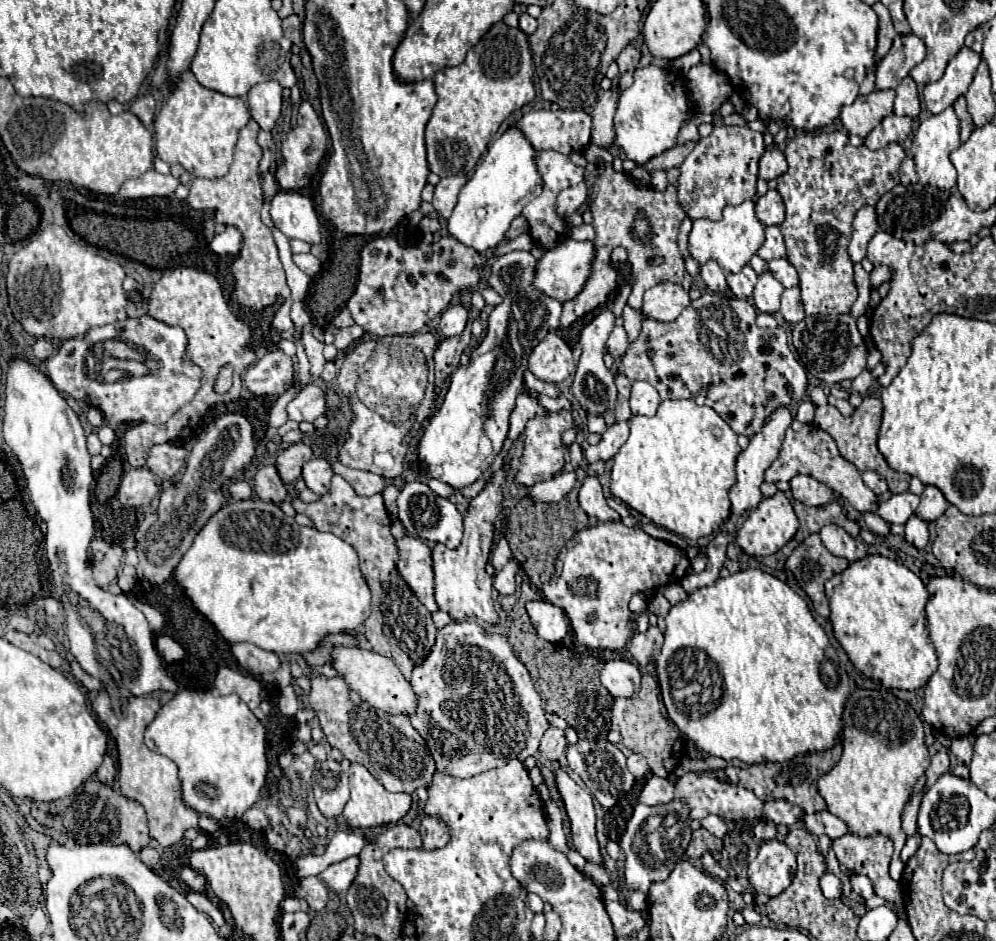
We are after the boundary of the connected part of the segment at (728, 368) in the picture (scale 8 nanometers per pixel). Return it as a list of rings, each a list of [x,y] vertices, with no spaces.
[[[706,292],[702,294],[698,300],[692,300],[692,304],[674,320],[674,322],[658,322],[654,318],[642,318],[642,332],[638,336],[636,342],[632,342],[628,346],[628,352],[622,356],[622,362],[620,362],[620,372],[626,374],[630,380],[646,380],[650,382],[662,400],[676,400],[676,398],[686,398],[686,400],[694,400],[698,406],[710,406],[714,412],[720,414],[722,420],[726,420],[730,424],[730,428],[736,432],[736,434],[746,434],[746,436],[754,436],[758,432],[758,428],[764,424],[766,416],[770,412],[774,412],[774,408],[778,408],[778,404],[786,404],[786,406],[792,406],[792,404],[798,404],[802,398],[804,398],[804,392],[806,392],[806,372],[804,368],[798,364],[798,360],[794,358],[790,346],[788,346],[788,336],[786,336],[786,330],[784,328],[760,328],[756,326],[756,308],[748,302],[748,300],[742,300],[742,298],[732,298],[732,296],[726,296],[726,294],[716,294],[716,292]]]

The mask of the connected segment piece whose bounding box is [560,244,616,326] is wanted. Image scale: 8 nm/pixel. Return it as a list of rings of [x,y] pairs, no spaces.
[[[594,244],[592,274],[586,280],[582,292],[576,298],[564,302],[564,312],[560,318],[562,326],[570,326],[576,318],[604,304],[608,294],[616,288],[616,270],[610,266],[612,248],[614,244]]]

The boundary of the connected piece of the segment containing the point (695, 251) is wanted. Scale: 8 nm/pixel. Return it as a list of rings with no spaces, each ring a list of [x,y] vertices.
[[[746,200],[738,206],[724,208],[724,218],[720,222],[710,220],[696,220],[690,232],[690,254],[704,264],[706,260],[716,260],[724,272],[740,272],[744,264],[750,262],[752,254],[764,242],[764,224],[756,218],[756,204],[754,200]]]

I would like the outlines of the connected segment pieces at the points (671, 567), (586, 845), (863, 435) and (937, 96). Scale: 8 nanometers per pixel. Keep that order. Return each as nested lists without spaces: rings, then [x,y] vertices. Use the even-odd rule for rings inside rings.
[[[610,520],[610,522],[602,522],[594,528],[584,528],[584,530],[576,532],[562,546],[562,550],[558,554],[556,582],[546,582],[540,588],[540,592],[548,602],[552,602],[554,606],[560,606],[566,612],[566,616],[570,618],[574,636],[584,646],[582,652],[576,652],[576,656],[582,658],[582,656],[592,656],[594,650],[620,650],[620,648],[624,648],[626,642],[634,634],[632,632],[632,618],[630,618],[630,610],[628,610],[630,596],[636,592],[642,592],[642,590],[654,590],[654,588],[666,586],[670,582],[680,582],[680,578],[684,578],[684,574],[688,570],[690,570],[690,560],[678,546],[656,540],[656,538],[648,536],[644,530],[628,528],[620,520]],[[590,612],[594,612],[598,616],[594,620],[594,624],[588,622]]]
[[[564,768],[554,770],[556,776],[556,788],[562,796],[564,808],[568,812],[570,820],[570,830],[572,830],[572,842],[574,848],[590,862],[602,864],[602,856],[598,850],[598,840],[596,840],[596,814],[594,814],[594,804],[592,804],[592,794],[580,788]]]
[[[872,396],[864,398],[864,402],[854,410],[852,416],[842,416],[842,414],[838,412],[838,408],[834,408],[832,404],[820,406],[820,408],[816,408],[814,424],[816,424],[818,428],[822,428],[824,432],[828,432],[828,434],[836,440],[840,454],[842,454],[848,462],[852,462],[860,472],[864,472],[864,470],[876,470],[878,474],[882,474],[882,476],[886,478],[888,488],[890,488],[892,492],[896,492],[896,494],[908,490],[911,476],[894,472],[894,470],[886,464],[884,456],[880,454],[880,450],[878,450],[878,446],[876,446],[878,430],[880,430],[880,424],[882,424],[882,402],[880,402],[878,398],[872,398]]]
[[[962,48],[946,66],[944,76],[938,82],[930,82],[922,88],[922,100],[930,114],[938,114],[944,108],[952,106],[954,100],[966,94],[970,80],[974,78],[980,54],[974,54],[968,48]]]

